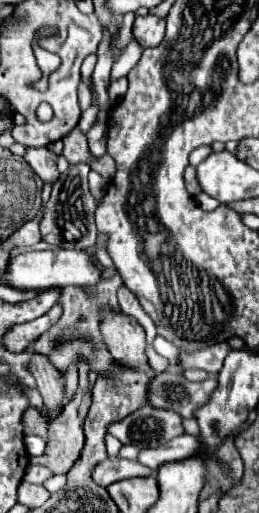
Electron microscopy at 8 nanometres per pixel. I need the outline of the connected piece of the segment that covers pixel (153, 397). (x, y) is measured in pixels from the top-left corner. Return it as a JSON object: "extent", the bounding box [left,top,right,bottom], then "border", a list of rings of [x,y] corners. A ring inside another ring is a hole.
{"extent":[148,372,216,418],"border":[[[160,372],[150,380],[148,404],[152,408],[166,408],[182,414],[184,418],[192,418],[194,408],[206,404],[214,388],[216,376],[210,376],[204,382],[190,382],[180,376],[180,372]]]}

